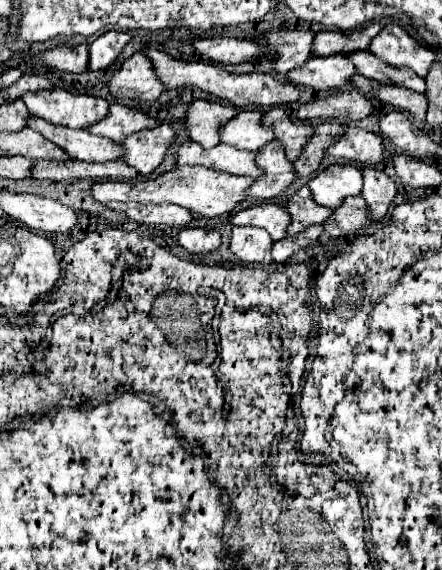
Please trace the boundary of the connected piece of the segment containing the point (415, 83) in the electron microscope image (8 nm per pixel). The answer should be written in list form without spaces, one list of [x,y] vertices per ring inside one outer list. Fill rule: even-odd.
[[[354,52],[348,58],[354,62],[358,74],[362,74],[370,80],[376,80],[380,84],[404,86],[404,88],[410,88],[420,94],[426,92],[424,80],[416,72],[410,72],[410,68],[394,68],[394,66],[386,64],[384,60],[378,60],[372,52]]]

